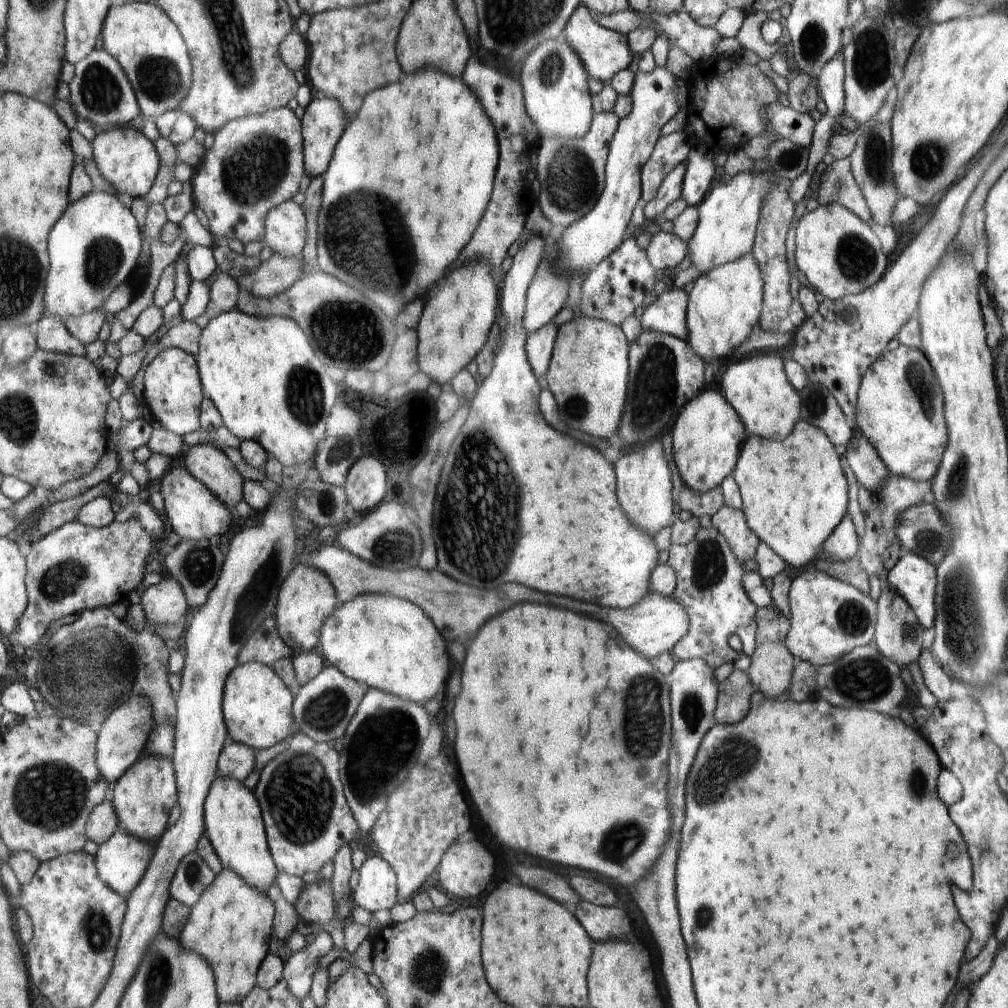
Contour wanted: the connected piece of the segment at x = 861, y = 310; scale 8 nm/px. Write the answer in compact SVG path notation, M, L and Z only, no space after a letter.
M980 159L958 184L954 184L954 188L950 188L930 222L918 236L914 234L912 244L902 247L902 252L898 249L890 270L876 284L858 294L846 295L844 299L821 298L818 310L797 328L792 360L805 368L810 382L819 383L833 393L850 421L856 418L857 392L862 375L917 312L922 284L954 246L966 202L984 176L986 165L985 160Z

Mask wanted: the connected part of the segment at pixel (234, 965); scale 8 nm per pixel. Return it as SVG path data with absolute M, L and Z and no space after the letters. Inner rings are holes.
M222 868L216 876L210 892L205 892L206 896L203 894L202 900L191 907L192 920L186 922L179 940L190 952L202 952L214 964L217 993L222 1002L240 1005L257 986L257 972L268 952L268 938L272 934L272 918L276 918L275 906L266 893L259 893L230 868ZM220 920L226 934L238 938L220 938Z

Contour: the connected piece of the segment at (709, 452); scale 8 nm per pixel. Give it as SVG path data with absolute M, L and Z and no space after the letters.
M703 390L681 412L674 426L674 452L670 452L677 480L696 493L712 491L736 470L746 428L733 405L716 390Z

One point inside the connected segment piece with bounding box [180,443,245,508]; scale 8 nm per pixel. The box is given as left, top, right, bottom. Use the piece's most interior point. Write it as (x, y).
(207, 462)

